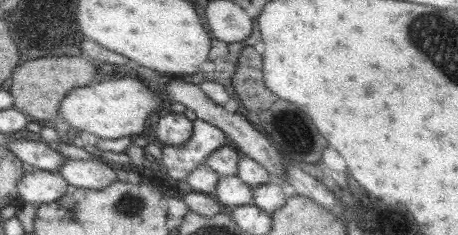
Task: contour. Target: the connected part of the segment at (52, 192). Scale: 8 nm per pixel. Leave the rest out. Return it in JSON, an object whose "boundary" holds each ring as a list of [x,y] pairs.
{"boundary":[[[36,169],[25,174],[19,183],[23,204],[50,204],[71,193],[72,187],[61,171]]]}

